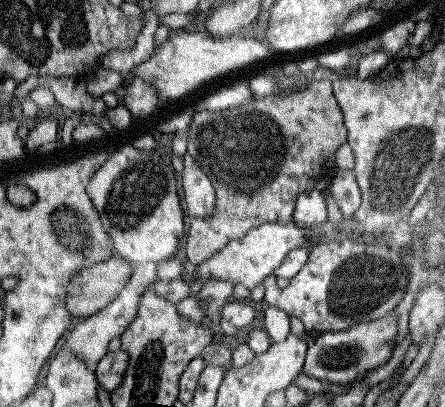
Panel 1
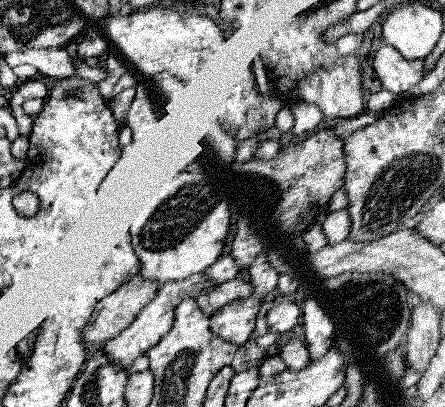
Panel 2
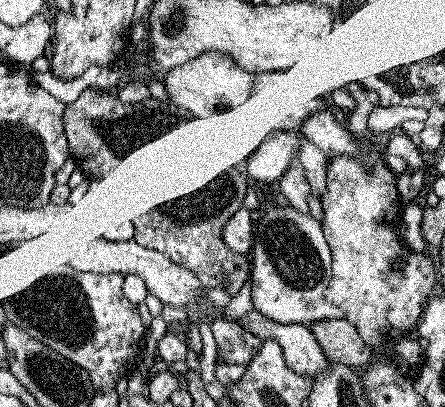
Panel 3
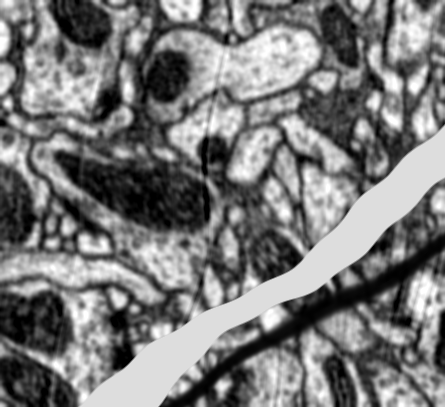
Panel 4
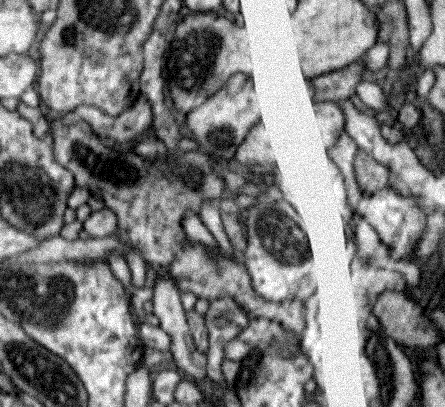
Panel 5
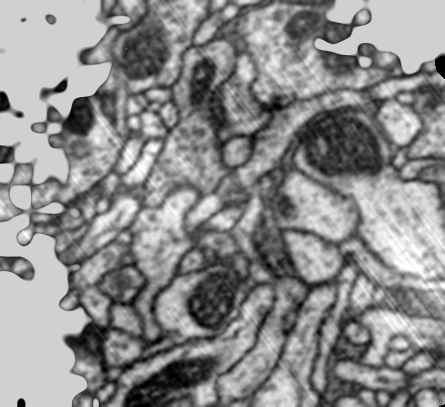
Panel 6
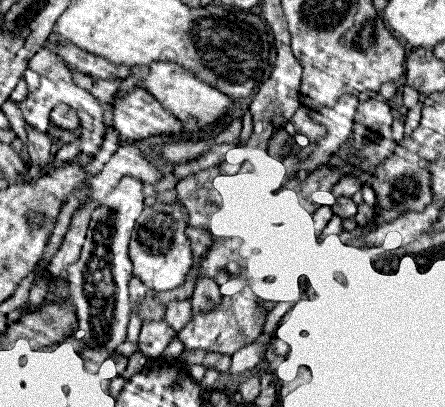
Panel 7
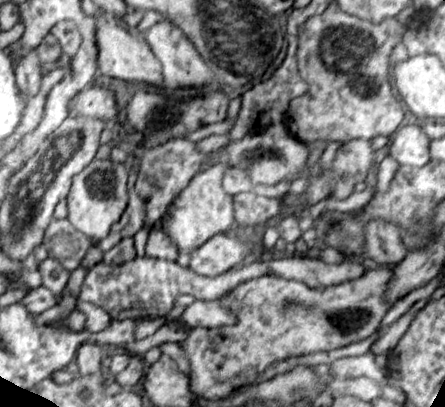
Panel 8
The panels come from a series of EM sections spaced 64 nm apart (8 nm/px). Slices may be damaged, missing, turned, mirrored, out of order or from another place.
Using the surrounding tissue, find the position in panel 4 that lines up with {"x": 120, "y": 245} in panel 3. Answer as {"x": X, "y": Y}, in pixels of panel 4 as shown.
{"x": 100, "y": 263}

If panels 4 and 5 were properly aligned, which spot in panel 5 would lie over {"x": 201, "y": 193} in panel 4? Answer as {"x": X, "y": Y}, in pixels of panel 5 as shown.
{"x": 201, "y": 172}

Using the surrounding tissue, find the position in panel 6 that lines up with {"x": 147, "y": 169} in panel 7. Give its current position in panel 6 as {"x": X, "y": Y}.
{"x": 272, "y": 283}

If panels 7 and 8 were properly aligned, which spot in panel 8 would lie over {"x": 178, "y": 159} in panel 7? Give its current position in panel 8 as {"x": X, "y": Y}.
{"x": 152, "y": 120}

